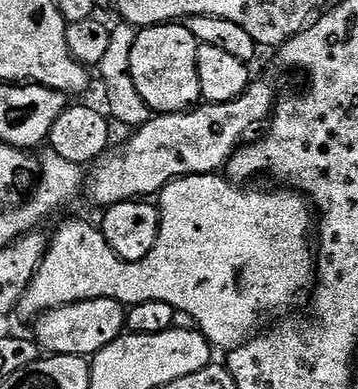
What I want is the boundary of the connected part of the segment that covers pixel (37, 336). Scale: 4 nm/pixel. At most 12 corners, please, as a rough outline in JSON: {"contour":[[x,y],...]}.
{"contour":[[88,299],[33,322],[39,350],[93,358],[123,336],[127,306]]}

